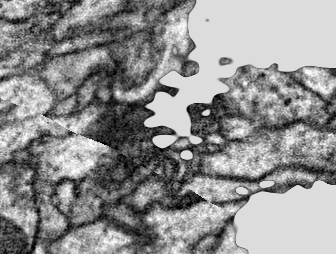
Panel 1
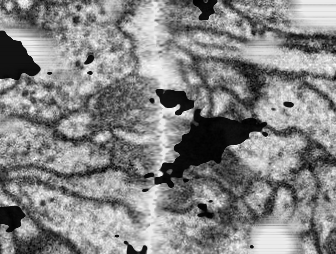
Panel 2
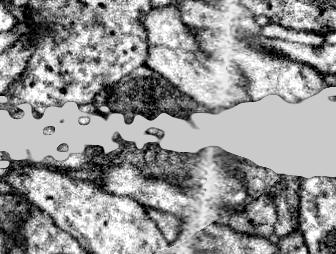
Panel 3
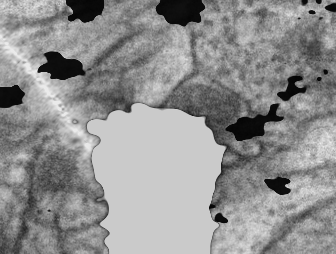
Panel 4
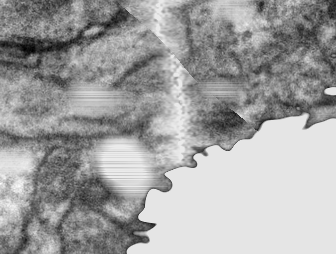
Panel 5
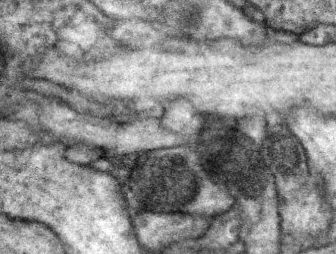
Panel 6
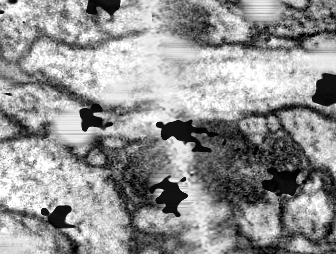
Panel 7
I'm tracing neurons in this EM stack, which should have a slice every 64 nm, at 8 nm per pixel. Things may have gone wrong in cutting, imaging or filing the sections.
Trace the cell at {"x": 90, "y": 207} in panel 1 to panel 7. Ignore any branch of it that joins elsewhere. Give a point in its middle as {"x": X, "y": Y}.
{"x": 255, "y": 129}

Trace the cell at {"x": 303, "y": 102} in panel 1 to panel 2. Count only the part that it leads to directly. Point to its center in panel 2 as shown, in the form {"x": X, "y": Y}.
{"x": 77, "y": 51}

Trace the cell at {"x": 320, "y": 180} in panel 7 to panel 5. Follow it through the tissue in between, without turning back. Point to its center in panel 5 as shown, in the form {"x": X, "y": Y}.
{"x": 44, "y": 250}

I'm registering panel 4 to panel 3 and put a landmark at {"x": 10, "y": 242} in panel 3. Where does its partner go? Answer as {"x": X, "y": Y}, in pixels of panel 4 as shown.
{"x": 331, "y": 251}

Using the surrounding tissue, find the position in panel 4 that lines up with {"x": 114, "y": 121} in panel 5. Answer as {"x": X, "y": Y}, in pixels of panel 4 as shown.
{"x": 99, "y": 97}

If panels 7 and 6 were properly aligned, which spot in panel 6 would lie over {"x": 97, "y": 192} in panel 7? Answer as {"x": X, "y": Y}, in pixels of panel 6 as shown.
{"x": 99, "y": 199}

